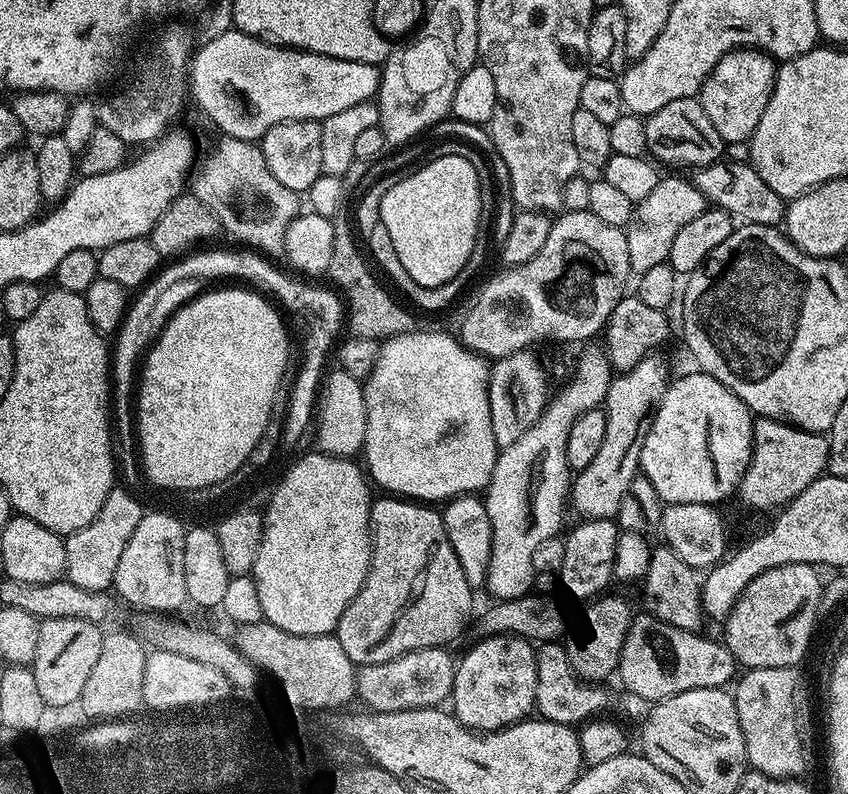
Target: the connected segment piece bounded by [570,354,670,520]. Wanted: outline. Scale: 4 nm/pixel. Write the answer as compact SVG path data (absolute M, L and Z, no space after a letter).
M660 354L642 358L642 362L634 366L634 370L621 372L613 379L602 405L606 414L606 438L602 440L602 447L598 450L598 454L594 454L594 462L590 462L590 466L579 469L572 481L570 504L571 507L576 507L577 517L586 520L611 520L619 517L622 498L632 479L640 472L642 446L646 442L646 434L650 430L652 419L656 417L656 411L666 394L669 383L668 364L660 357Z

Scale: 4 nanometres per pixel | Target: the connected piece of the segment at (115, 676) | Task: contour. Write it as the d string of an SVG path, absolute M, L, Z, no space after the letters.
M104 632L102 650L94 667L90 669L86 686L80 695L79 711L92 716L93 721L119 720L129 717L142 704L142 670L146 666L146 648L140 645L139 635L131 636L128 632Z

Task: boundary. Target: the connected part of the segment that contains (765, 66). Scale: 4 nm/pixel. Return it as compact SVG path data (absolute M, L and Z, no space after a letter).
M735 48L723 56L718 66L714 66L699 90L698 99L706 114L710 114L710 122L714 122L714 130L722 134L725 144L751 141L776 85L777 67L777 61L759 48Z

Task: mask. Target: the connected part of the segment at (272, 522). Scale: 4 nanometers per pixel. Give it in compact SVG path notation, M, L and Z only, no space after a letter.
M319 450L311 451L306 453L301 460L294 461L289 466L288 473L282 478L280 476L275 485L268 512L264 514L266 535L262 540L262 546L258 546L258 558L252 567L251 577L258 586L258 602L262 602L262 614L267 623L278 626L278 630L286 630L290 634L326 636L335 633L336 624L342 618L346 606L350 606L350 602L358 594L358 590L364 585L364 580L368 576L368 567L372 561L372 501L374 496L373 493L368 493L370 480L365 469L355 459L346 456L328 456Z

